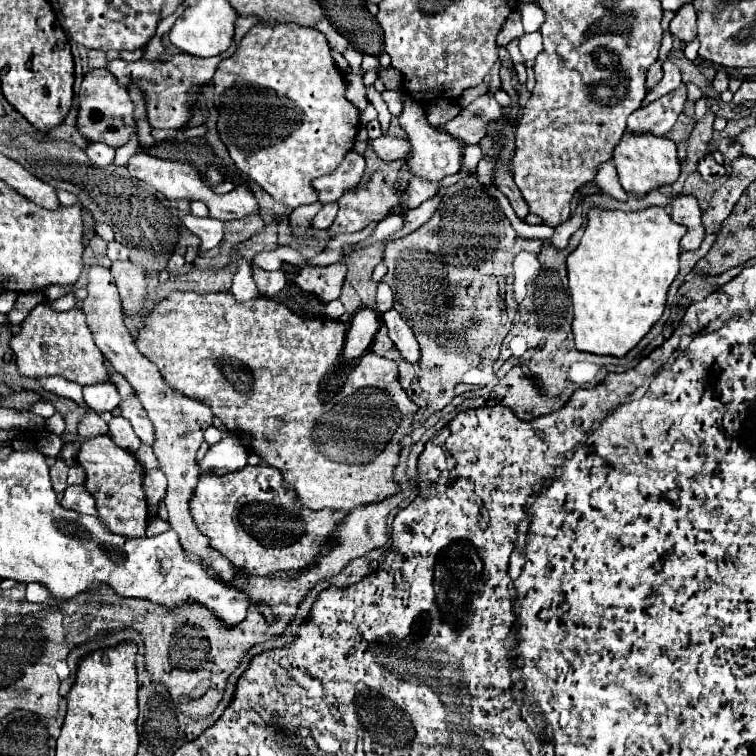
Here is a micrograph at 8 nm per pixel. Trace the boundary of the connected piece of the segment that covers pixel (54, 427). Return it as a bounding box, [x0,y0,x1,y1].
[45,413,65,435]

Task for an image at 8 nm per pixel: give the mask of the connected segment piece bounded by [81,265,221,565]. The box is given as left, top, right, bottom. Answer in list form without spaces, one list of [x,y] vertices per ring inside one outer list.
[[[95,265],[89,269],[89,283],[87,283],[87,299],[81,303],[83,313],[87,315],[87,325],[95,337],[95,345],[101,349],[101,353],[111,361],[111,365],[129,381],[133,391],[139,395],[143,409],[147,411],[153,427],[155,427],[155,441],[153,441],[153,453],[157,455],[159,469],[167,475],[167,495],[165,505],[169,511],[169,523],[171,529],[179,535],[181,547],[193,555],[197,555],[205,565],[211,565],[215,559],[219,559],[219,551],[215,551],[209,543],[209,539],[195,527],[191,513],[187,511],[187,499],[191,499],[191,491],[195,489],[195,483],[199,481],[199,465],[195,461],[195,453],[203,441],[205,429],[213,421],[213,413],[203,407],[203,403],[195,403],[193,399],[187,399],[185,395],[179,395],[173,387],[169,387],[155,363],[147,361],[131,341],[131,335],[123,323],[119,293],[113,275],[103,265]]]

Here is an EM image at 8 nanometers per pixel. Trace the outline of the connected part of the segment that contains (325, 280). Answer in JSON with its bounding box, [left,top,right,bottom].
[293,263,347,303]

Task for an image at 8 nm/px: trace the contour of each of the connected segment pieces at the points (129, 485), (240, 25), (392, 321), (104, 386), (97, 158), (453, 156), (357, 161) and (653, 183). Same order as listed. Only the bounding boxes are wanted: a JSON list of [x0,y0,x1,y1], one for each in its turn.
[[77,435,149,539],[234,17,258,45],[383,309,419,363],[83,383,121,411],[87,143,115,167],[399,101,461,181],[315,151,365,203],[611,131,679,197]]

